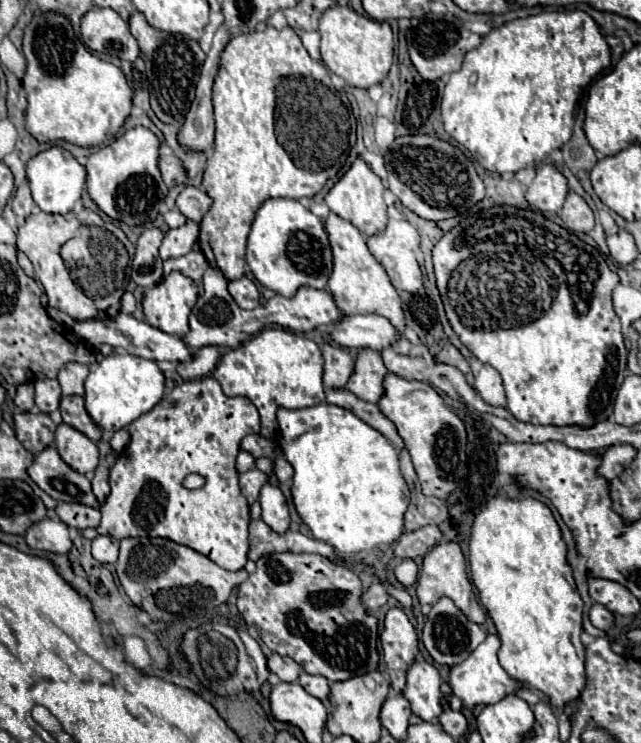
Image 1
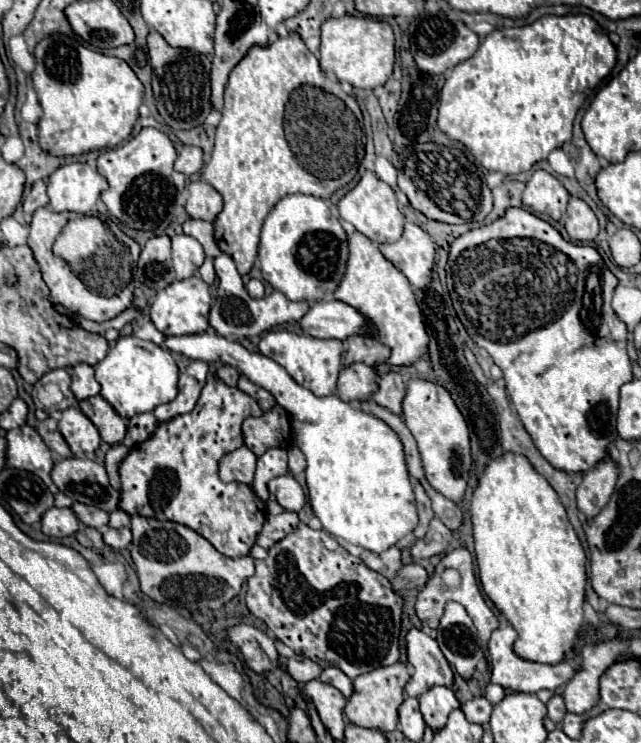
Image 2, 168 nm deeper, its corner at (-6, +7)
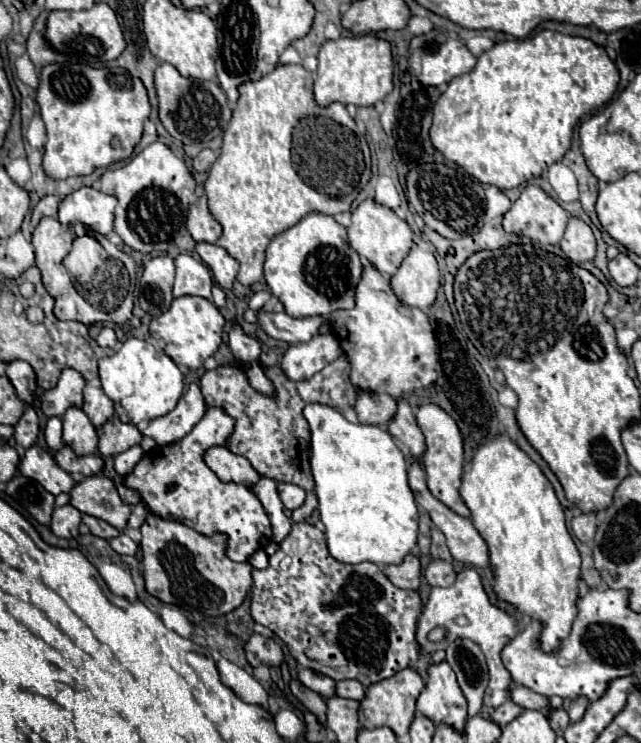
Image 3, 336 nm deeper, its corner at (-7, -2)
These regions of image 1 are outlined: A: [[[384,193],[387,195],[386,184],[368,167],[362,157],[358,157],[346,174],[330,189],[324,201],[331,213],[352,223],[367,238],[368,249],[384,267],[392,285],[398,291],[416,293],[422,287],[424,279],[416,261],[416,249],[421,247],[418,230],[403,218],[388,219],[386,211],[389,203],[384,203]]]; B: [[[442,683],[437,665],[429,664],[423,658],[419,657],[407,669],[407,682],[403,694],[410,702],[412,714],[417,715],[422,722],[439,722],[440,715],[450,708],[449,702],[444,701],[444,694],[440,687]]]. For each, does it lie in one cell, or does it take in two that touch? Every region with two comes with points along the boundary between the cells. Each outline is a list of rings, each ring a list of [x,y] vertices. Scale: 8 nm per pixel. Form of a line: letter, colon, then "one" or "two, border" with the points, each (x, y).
A: two, border (389, 220), (382, 232), (366, 237)
B: one

